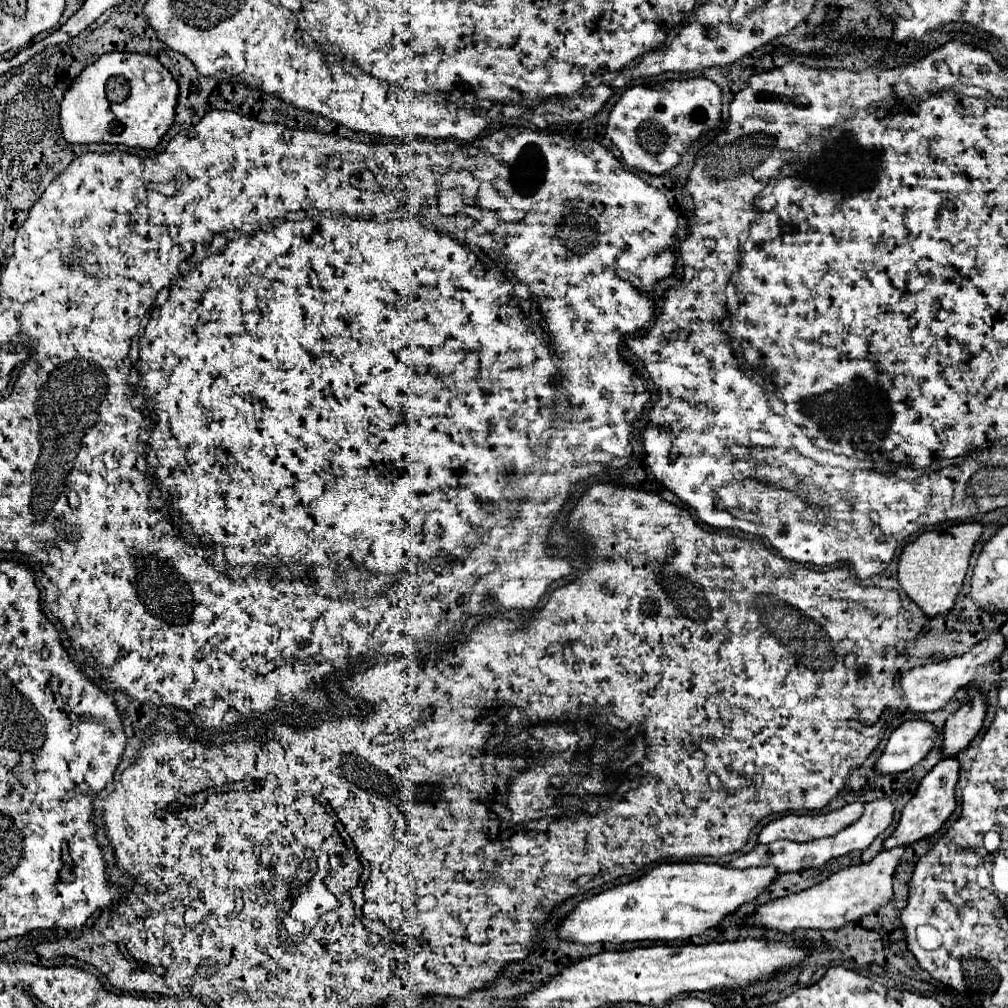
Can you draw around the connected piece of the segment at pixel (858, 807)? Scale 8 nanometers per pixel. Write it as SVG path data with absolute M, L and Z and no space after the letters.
M848 803L842 809L820 813L820 815L784 815L780 819L770 821L758 835L760 843L772 843L778 839L788 841L814 841L820 837L830 837L856 819L860 819L864 813L864 803Z

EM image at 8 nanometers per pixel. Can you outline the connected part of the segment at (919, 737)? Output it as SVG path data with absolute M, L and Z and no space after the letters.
M926 719L904 721L898 729L892 731L874 771L886 775L912 769L930 753L936 739L938 733L930 721Z

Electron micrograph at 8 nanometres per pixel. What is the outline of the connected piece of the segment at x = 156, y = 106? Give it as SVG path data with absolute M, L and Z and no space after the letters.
M110 53L88 65L68 89L60 123L68 143L114 143L138 149L154 149L174 123L178 83L152 55Z

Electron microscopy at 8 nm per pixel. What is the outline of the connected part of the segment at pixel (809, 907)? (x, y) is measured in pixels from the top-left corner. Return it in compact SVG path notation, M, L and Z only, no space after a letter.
M906 847L884 849L870 863L840 869L838 873L830 875L826 881L806 891L758 907L758 911L748 921L784 933L792 933L794 929L840 929L852 921L858 921L860 917L878 911L894 897L892 881L904 851Z

